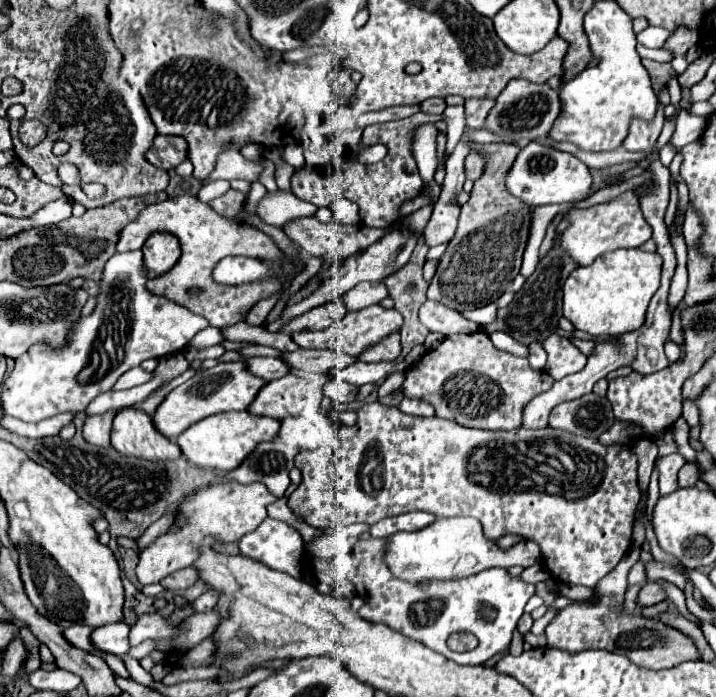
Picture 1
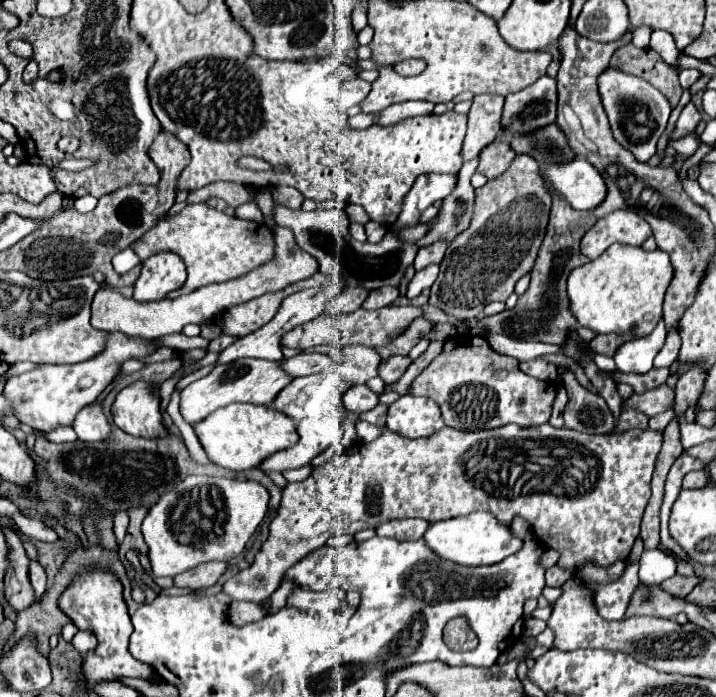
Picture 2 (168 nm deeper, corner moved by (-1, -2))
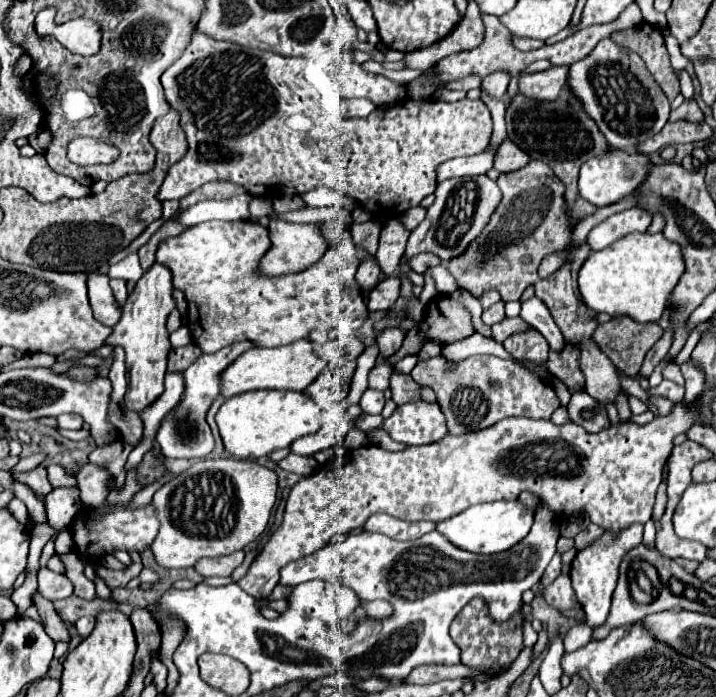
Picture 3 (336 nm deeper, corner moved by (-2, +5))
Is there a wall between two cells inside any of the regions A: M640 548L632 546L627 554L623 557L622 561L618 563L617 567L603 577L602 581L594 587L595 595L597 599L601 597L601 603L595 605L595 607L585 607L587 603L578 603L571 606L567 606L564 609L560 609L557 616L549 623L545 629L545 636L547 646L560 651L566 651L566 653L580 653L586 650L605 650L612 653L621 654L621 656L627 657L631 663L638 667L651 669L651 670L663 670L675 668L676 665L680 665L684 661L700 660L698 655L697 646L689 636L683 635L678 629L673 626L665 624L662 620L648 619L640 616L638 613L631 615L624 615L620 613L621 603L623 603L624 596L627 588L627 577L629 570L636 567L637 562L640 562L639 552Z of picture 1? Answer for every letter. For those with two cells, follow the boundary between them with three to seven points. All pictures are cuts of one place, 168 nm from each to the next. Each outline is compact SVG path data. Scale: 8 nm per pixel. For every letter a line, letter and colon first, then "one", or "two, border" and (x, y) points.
A: one

